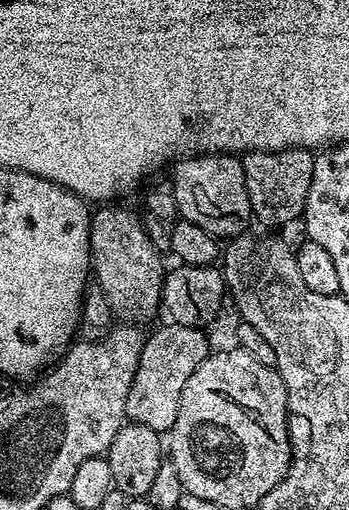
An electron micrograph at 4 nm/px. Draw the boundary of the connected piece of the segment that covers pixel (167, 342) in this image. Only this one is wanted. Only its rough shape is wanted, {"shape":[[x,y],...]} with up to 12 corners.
{"shape":[[205,329],[146,336],[125,408],[164,434],[211,352]]}

